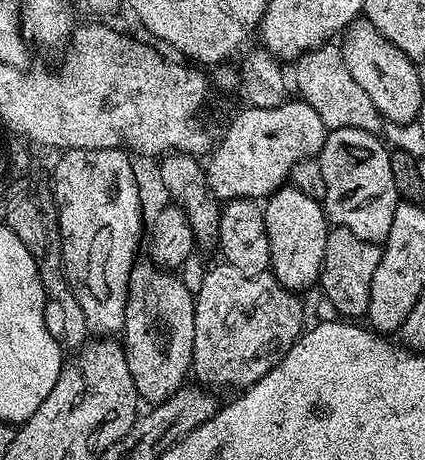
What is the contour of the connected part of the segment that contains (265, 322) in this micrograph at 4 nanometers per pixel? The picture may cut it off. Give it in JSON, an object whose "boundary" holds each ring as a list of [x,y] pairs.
{"boundary":[[[220,262],[200,280],[200,289],[194,292],[196,309],[194,310],[194,346],[192,347],[191,375],[197,376],[201,385],[209,389],[251,388],[260,379],[280,363],[282,357],[294,346],[294,342],[305,331],[304,308],[300,305],[301,297],[288,288],[283,288],[275,276],[247,276],[234,266]]]}

